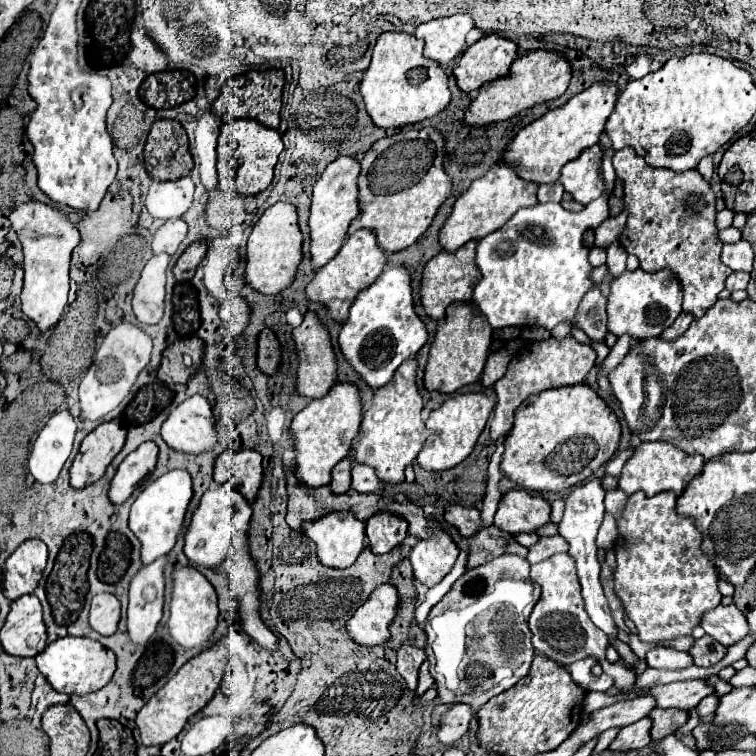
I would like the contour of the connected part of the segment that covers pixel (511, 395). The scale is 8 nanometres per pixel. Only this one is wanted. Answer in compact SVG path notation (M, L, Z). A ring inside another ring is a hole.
M566 336L562 340L548 338L548 340L534 342L528 348L524 348L518 356L514 356L510 360L508 372L504 374L504 378L500 378L494 384L494 392L496 392L498 402L494 406L494 414L490 420L492 442L496 442L500 436L506 436L512 430L512 414L524 400L528 400L532 394L538 394L542 390L584 382L586 374L590 372L590 368L594 364L596 364L594 348L588 344L576 342L572 336Z

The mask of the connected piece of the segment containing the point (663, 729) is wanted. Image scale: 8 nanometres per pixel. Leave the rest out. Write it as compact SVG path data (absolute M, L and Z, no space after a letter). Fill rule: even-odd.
M654 708L650 710L648 718L652 718L652 740L660 740L660 736L668 736L674 734L682 724L686 724L688 720L688 712L686 710L678 710L678 708Z

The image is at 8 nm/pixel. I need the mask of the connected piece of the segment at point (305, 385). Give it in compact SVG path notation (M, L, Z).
M308 312L304 316L304 322L298 328L294 328L292 340L296 344L296 354L298 354L296 388L294 388L294 392L298 396L302 396L302 398L308 398L308 400L322 398L324 394L328 394L328 390L336 382L336 354L332 350L328 330L320 324L320 320L314 314Z

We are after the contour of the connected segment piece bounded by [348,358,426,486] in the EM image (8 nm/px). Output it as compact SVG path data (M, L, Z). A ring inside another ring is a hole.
M414 358L404 362L396 370L392 384L386 384L374 392L370 408L362 414L360 432L352 440L348 458L374 468L382 484L396 486L404 482L404 470L414 462L426 438L426 426L422 420L422 396L416 388L416 366L418 362Z

